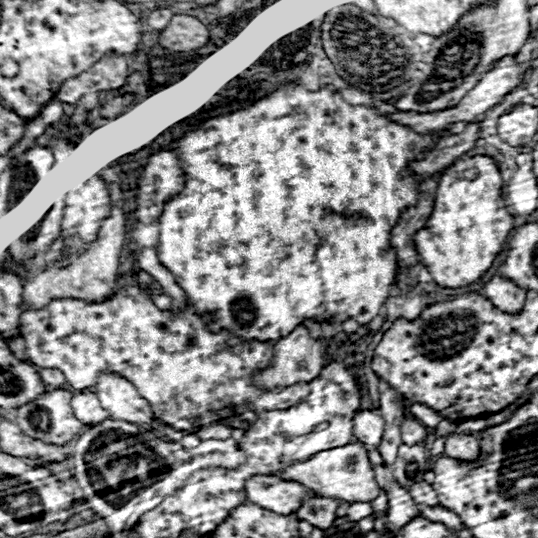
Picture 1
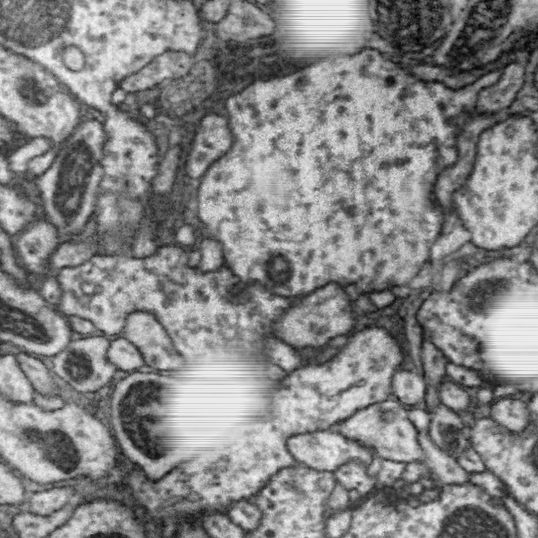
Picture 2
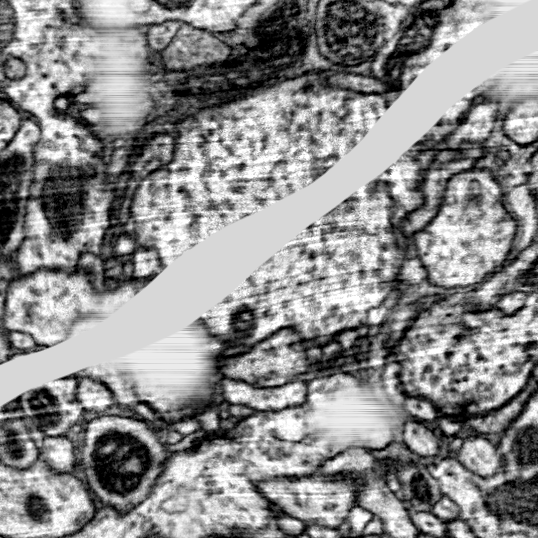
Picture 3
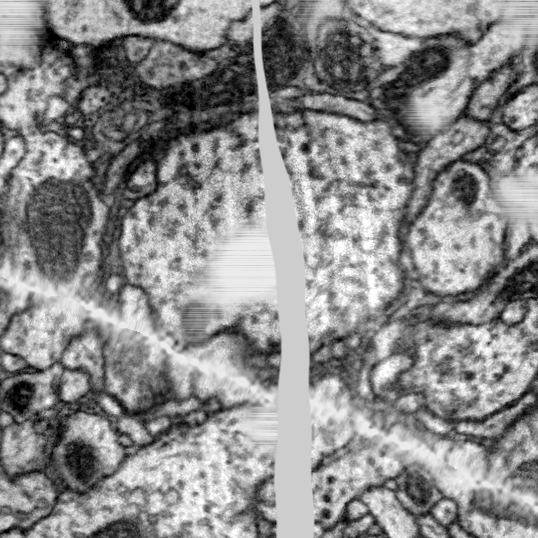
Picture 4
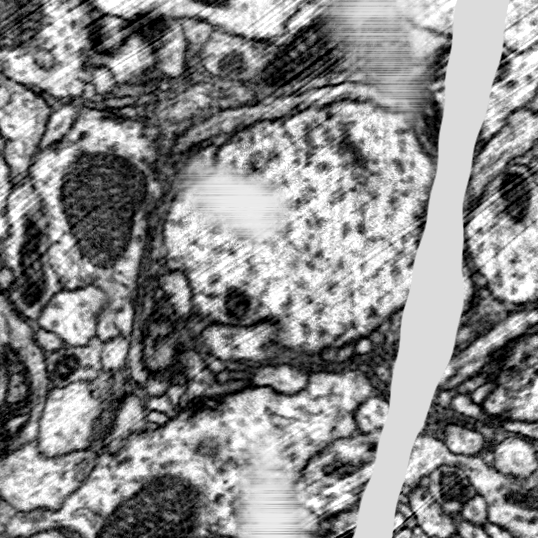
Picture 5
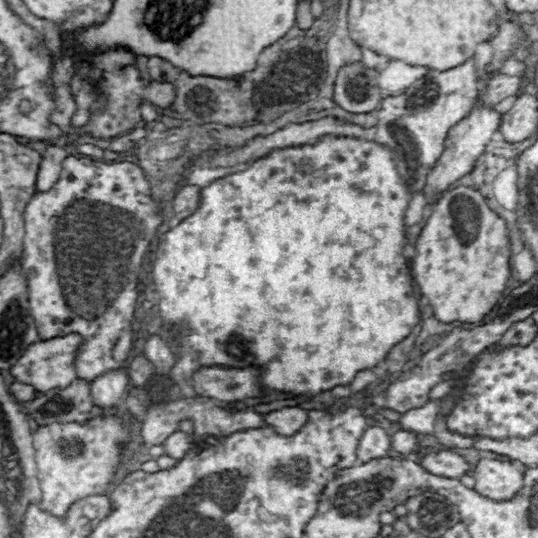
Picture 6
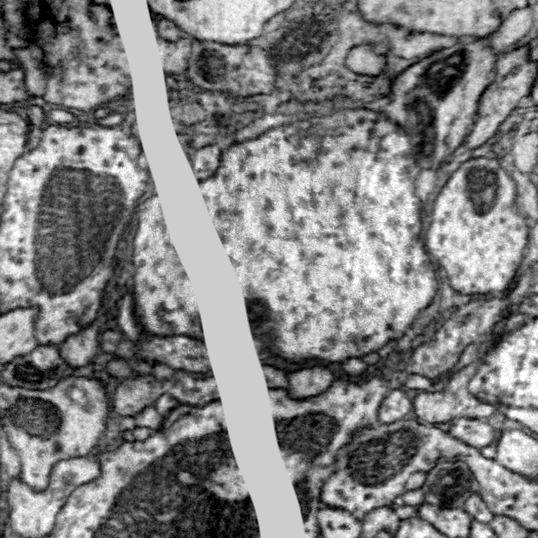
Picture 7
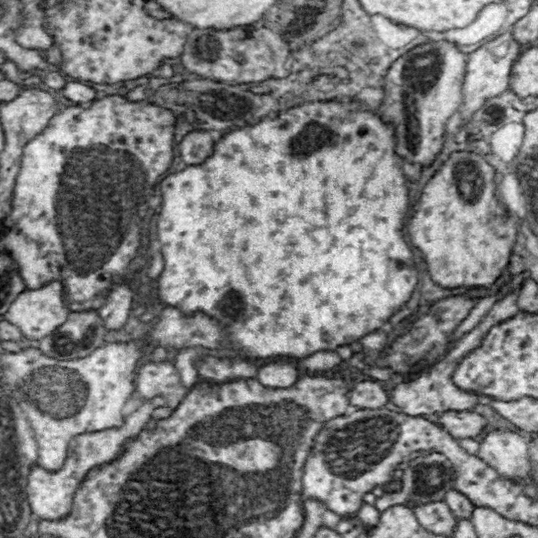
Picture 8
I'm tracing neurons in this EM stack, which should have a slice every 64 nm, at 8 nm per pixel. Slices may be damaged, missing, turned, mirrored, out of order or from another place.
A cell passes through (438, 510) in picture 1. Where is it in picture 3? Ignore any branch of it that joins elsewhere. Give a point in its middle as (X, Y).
(459, 531)

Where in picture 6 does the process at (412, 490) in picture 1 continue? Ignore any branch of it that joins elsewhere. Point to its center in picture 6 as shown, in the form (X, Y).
(458, 536)

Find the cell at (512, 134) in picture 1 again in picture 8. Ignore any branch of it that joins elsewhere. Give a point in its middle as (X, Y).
(529, 75)

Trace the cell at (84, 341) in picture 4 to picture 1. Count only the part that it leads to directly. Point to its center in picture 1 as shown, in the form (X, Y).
(118, 397)

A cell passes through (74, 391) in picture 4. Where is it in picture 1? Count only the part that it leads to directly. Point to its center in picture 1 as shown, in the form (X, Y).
(86, 406)

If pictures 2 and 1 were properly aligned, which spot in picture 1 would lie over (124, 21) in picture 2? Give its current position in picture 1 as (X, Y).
(59, 26)

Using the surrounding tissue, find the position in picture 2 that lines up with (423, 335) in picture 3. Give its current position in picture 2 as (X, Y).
(468, 305)

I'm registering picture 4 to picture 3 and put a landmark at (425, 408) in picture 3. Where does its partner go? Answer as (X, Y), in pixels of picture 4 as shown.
(412, 409)

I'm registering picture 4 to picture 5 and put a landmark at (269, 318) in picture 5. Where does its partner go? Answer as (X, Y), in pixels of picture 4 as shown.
(225, 335)

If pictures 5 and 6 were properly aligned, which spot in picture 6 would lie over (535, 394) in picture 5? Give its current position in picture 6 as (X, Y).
(490, 410)

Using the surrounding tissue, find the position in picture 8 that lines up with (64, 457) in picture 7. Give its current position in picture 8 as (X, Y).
(81, 433)

